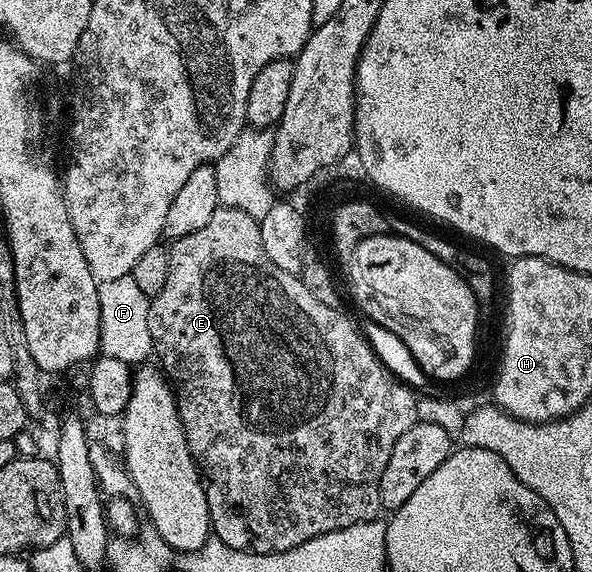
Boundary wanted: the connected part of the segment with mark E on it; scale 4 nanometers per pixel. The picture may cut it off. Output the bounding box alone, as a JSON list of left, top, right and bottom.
[148,205,419,555]

